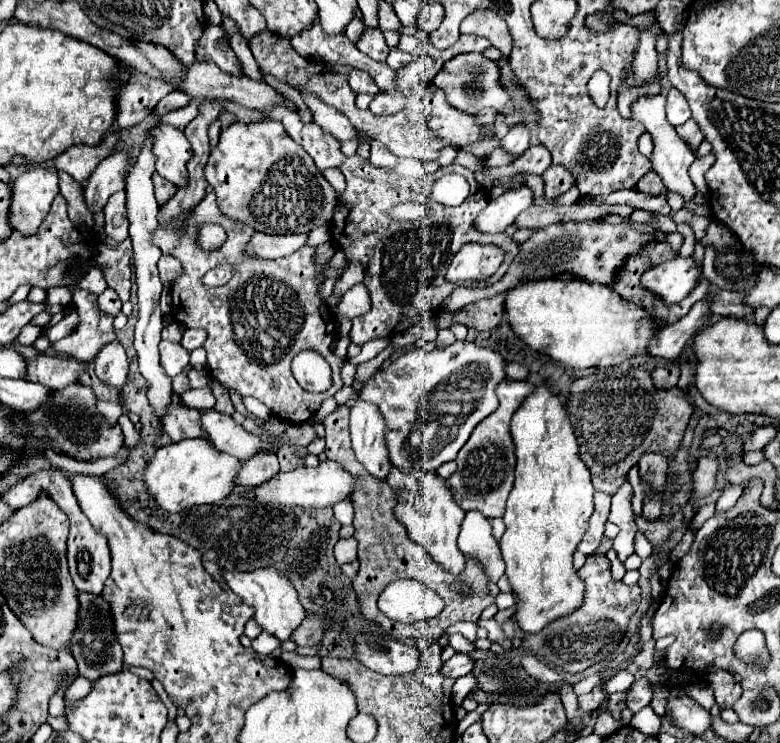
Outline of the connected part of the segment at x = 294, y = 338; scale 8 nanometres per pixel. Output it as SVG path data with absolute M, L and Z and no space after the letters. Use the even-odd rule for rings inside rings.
M208 192L208 196L190 210L186 224L178 224L178 228L183 226L186 227L186 231L181 235L175 232L175 221L169 222L166 226L158 223L152 239L154 246L158 246L162 250L162 254L170 254L182 262L182 274L178 276L178 280L174 280L174 284L170 288L172 308L176 312L174 320L186 328L204 328L206 330L208 340L202 344L202 348L208 354L208 366L210 366L208 372L212 374L212 378L222 382L226 388L238 390L240 396L252 396L252 398L264 402L280 420L284 420L288 424L308 422L320 408L322 400L334 396L344 386L342 378L340 378L344 358L336 356L332 350L336 336L338 336L336 326L334 324L330 326L330 320L332 320L330 308L326 308L326 304L322 302L322 298L318 294L318 290L324 282L326 264L324 266L316 264L316 248L302 246L298 252L278 258L278 260L248 256L246 244L250 242L254 230L242 226L242 222L238 222L238 220L234 222L234 220L222 216L222 212L218 212L218 206L214 204L212 192ZM208 222L220 224L222 228L226 228L226 234L228 234L226 244L218 252L204 252L196 244L198 224L208 224ZM218 264L232 264L236 274L230 278L228 284L224 284L220 288L204 288L204 284L200 282L202 274L206 274L210 268L214 268ZM302 350L318 350L326 358L326 362L332 366L332 376L334 376L332 394L310 394L298 386L298 382L294 380L294 376L290 372L290 362L292 362L294 354L298 354Z

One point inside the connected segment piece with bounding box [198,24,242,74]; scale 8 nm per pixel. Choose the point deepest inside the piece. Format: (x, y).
(212, 49)

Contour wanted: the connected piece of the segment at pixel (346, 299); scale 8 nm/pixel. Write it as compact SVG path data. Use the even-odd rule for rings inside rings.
M360 282L360 284L352 286L352 288L342 296L340 306L336 308L336 314L338 314L338 316L350 316L350 318L360 316L360 314L364 312L364 308L366 308L368 298L370 298L370 294L368 294L366 286Z

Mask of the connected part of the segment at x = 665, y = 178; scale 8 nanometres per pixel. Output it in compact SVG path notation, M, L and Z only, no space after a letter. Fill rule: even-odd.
M652 96L652 98L640 98L634 106L632 106L632 120L638 120L646 126L646 130L652 134L654 138L654 154L650 158L652 162L652 170L662 178L662 182L666 184L668 190L674 190L678 194L682 194L682 198L686 202L694 200L696 196L696 188L688 176L688 166L694 162L694 156L690 152L690 148L686 146L686 142L676 134L676 130L670 126L670 122L666 120L666 96Z

